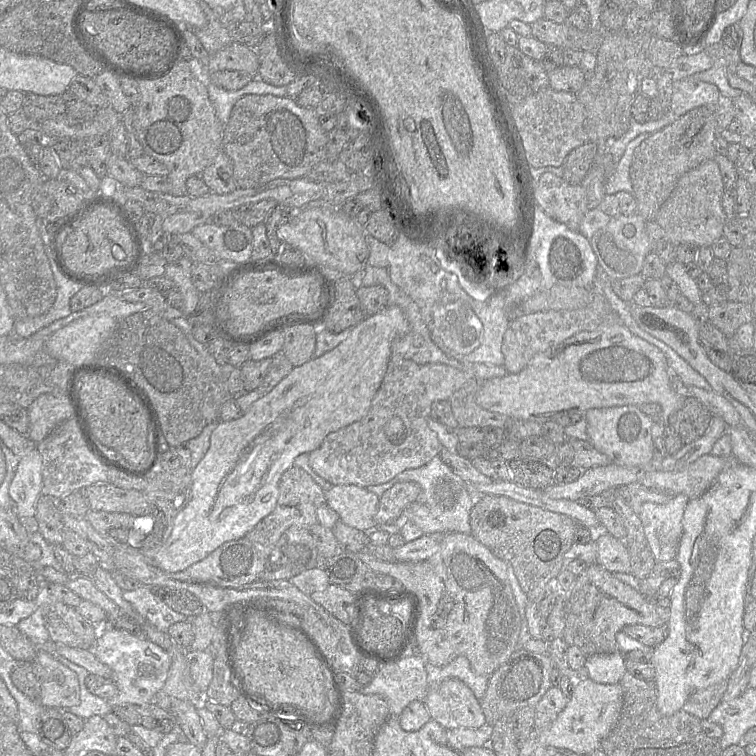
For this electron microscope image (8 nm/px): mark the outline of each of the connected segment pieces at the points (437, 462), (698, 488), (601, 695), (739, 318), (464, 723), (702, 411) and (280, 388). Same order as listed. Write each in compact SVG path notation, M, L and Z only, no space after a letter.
M439 455L419 468L407 469L388 482L369 486L367 489L380 498L385 491L399 482L416 482L421 487L421 493L418 498L404 509L399 520L411 521L424 534L435 532L471 534L470 511L475 504L476 495L470 487L471 484L467 484L463 479L454 474L452 469L441 460Z
M711 454L703 455L695 462L689 464L679 471L646 471L643 477L636 482L621 485L635 497L638 497L643 503L653 502L656 504L665 504L683 494L689 500L701 497L715 483L718 475L726 468L739 463L735 457L716 457Z
M590 678L577 680L566 707L558 714L552 724L541 732L534 732L530 737L540 744L564 748L579 755L588 755L601 749L602 740L616 725L623 705L623 691L620 683L600 684Z
M727 300L709 306L708 321L726 337L731 337L741 325L753 321L753 314L750 305Z
M448 678L431 686L424 702L431 719L446 729L478 729L486 724L480 701L457 678Z
M685 397L682 407L673 412L667 420L684 444L691 443L707 431L712 414L693 397Z
M387 305L365 317L334 349L301 366L293 367L268 394L255 401L238 419L219 421L210 436L209 449L192 470L191 499L175 517L170 537L151 561L168 573L184 571L222 544L243 538L276 507L281 476L302 453L317 449L325 437L364 418L371 407L392 356L392 343L404 336L408 321L400 307Z

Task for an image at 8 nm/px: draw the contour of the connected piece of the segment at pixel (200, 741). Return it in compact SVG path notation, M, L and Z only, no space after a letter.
M171 698L170 712L177 720L185 739L200 749L205 747L207 735L203 730L197 706L190 701Z

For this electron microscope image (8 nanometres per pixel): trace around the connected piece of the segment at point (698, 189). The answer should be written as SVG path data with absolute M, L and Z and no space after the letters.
M714 159L706 160L682 175L655 219L664 230L666 239L674 245L688 243L698 247L711 247L723 236L727 222L722 206L724 191L719 165Z

